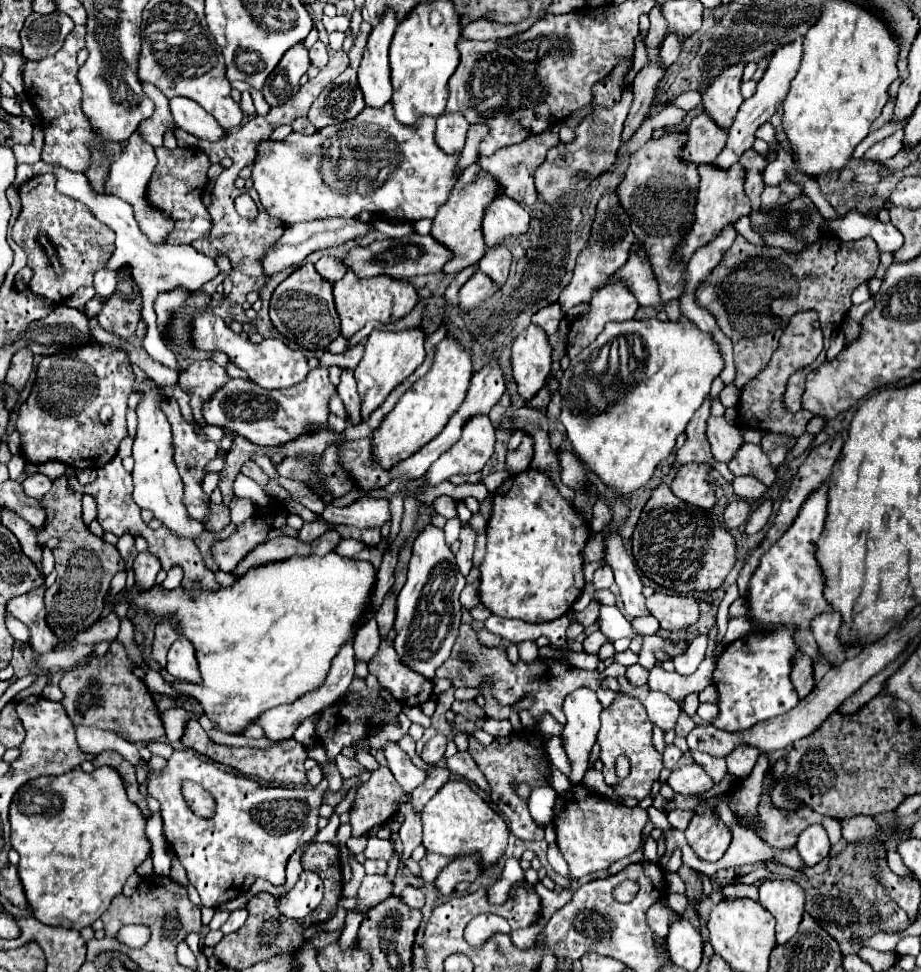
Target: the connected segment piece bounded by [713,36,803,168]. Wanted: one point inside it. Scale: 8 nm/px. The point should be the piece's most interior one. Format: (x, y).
(771, 92)

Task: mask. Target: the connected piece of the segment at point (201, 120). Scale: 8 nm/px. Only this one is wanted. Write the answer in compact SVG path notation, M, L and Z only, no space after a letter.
M173 98L173 100L169 100L169 104L171 104L171 112L173 112L179 128L187 130L189 134L197 136L199 140L219 142L221 138L225 138L225 130L221 128L221 124L209 112L205 112L201 106L197 106L193 100Z

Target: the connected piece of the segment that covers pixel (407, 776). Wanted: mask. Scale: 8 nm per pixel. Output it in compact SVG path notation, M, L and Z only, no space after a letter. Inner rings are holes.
M387 742L383 746L383 754L387 758L387 768L405 792L413 792L425 780L425 772L419 770L395 742Z

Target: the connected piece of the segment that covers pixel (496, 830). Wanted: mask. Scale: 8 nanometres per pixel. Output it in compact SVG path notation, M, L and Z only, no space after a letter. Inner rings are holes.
M463 780L445 782L445 786L423 808L421 822L423 822L423 846L429 852L445 856L463 856L479 852L483 868L487 868L495 864L507 848L509 828L505 820L495 810L491 810L491 806L479 794L475 794L473 788Z

